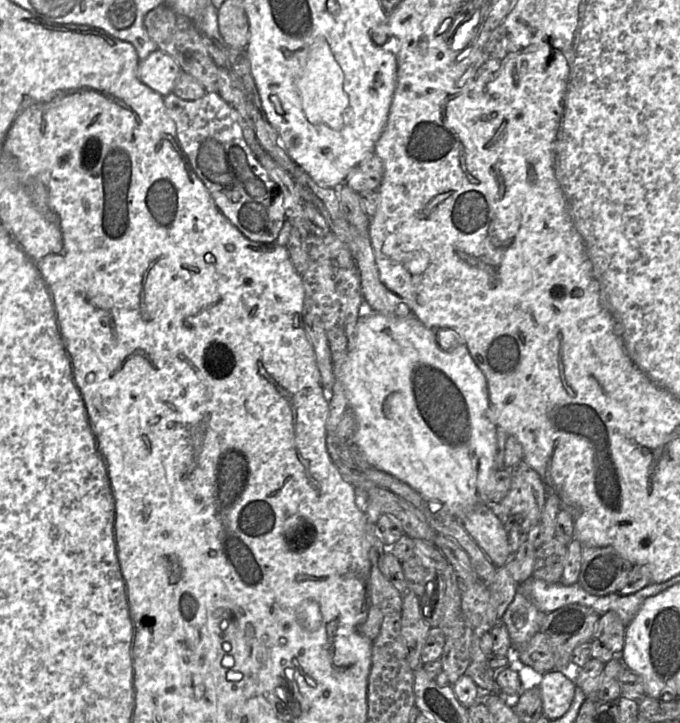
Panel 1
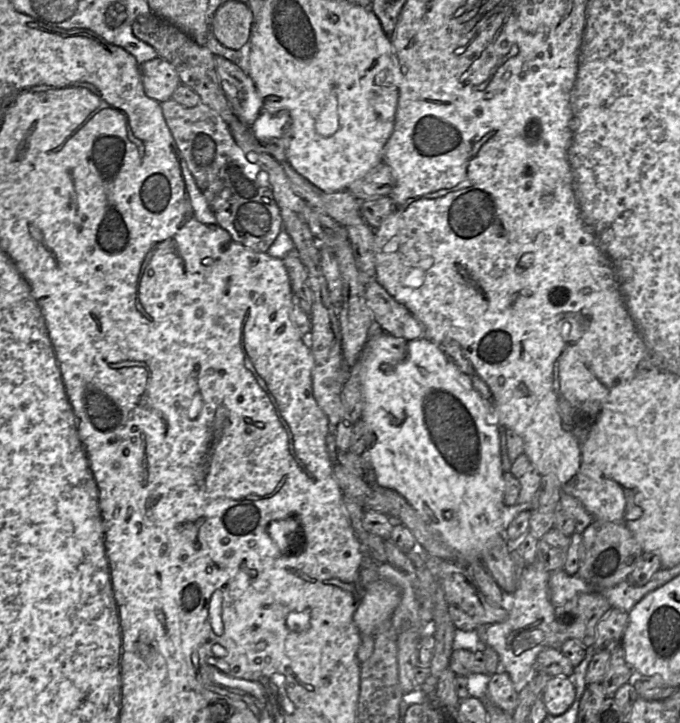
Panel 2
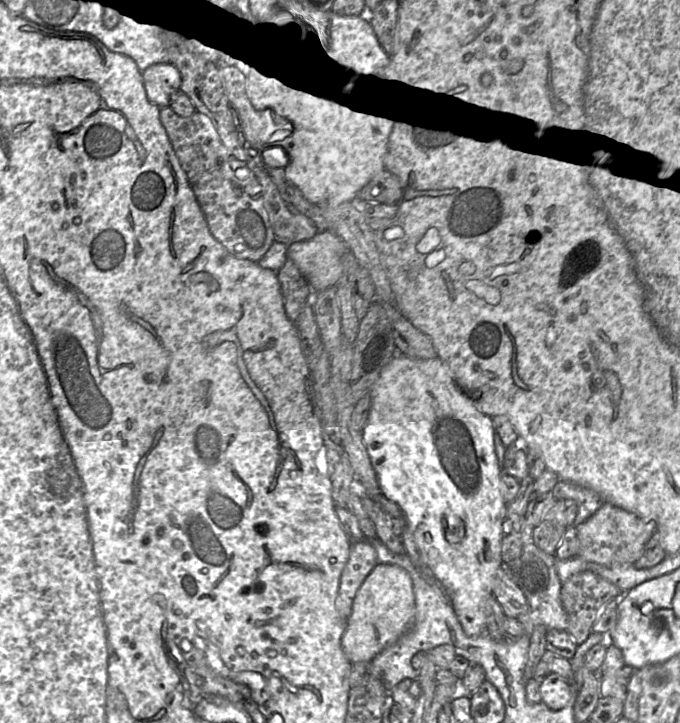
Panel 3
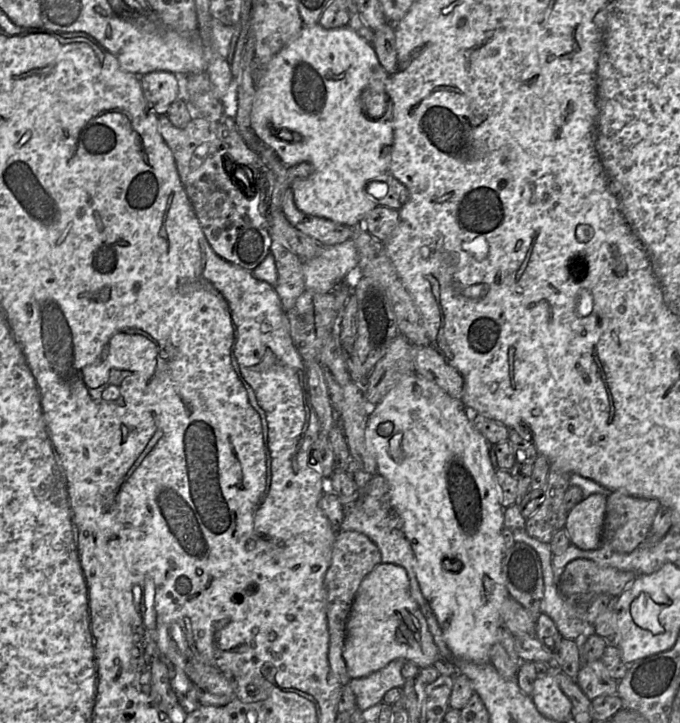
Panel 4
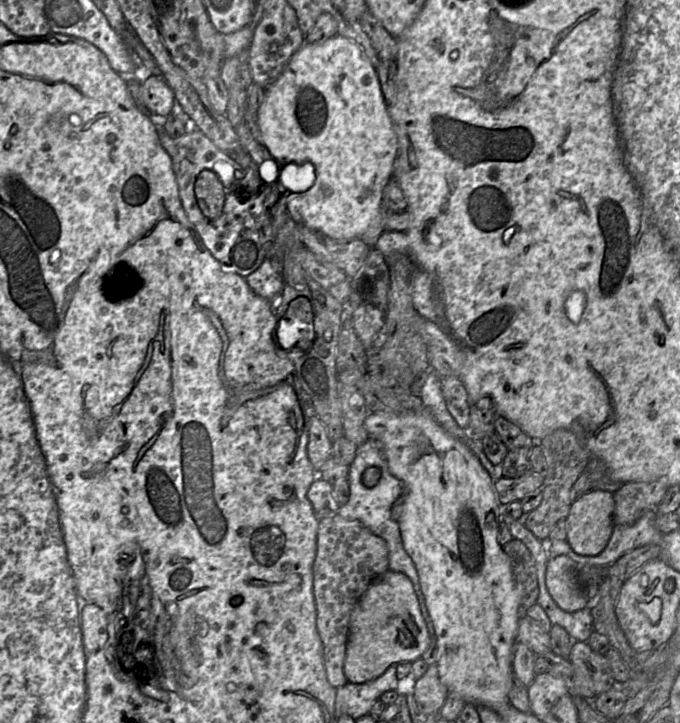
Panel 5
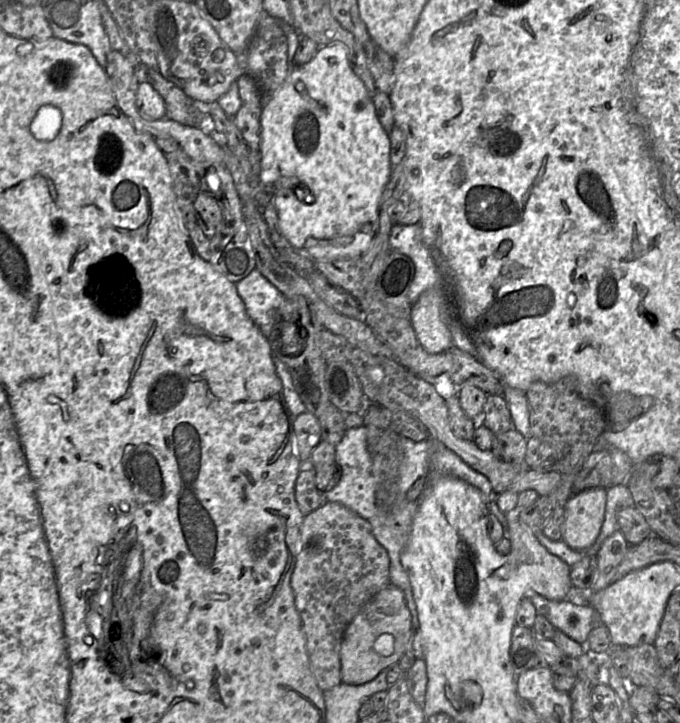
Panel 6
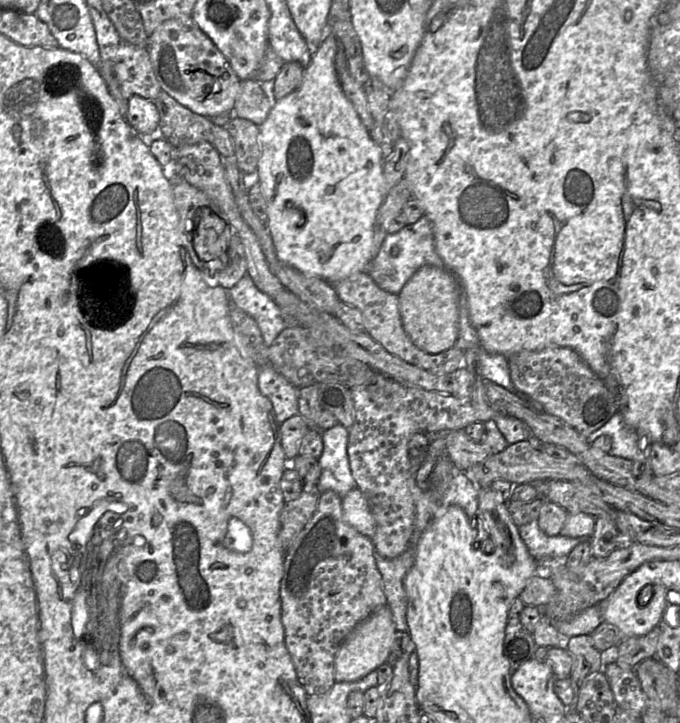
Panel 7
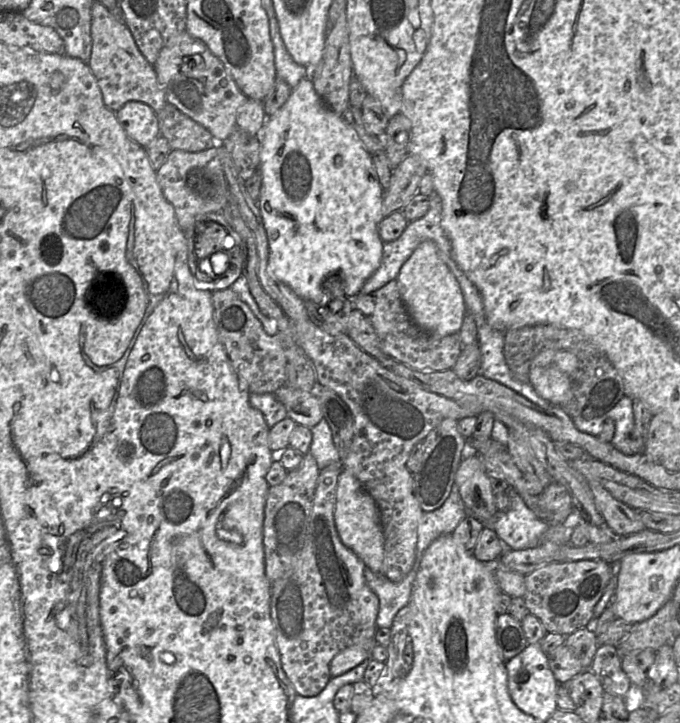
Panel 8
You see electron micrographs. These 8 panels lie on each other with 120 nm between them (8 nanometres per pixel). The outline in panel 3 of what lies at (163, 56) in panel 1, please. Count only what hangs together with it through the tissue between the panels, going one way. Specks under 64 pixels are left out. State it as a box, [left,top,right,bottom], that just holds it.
[142,63,181,108]

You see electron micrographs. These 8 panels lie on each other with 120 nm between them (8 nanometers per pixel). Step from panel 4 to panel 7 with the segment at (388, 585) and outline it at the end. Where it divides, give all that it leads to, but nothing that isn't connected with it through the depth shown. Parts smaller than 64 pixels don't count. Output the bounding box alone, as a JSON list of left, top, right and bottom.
[335,604,397,681]

